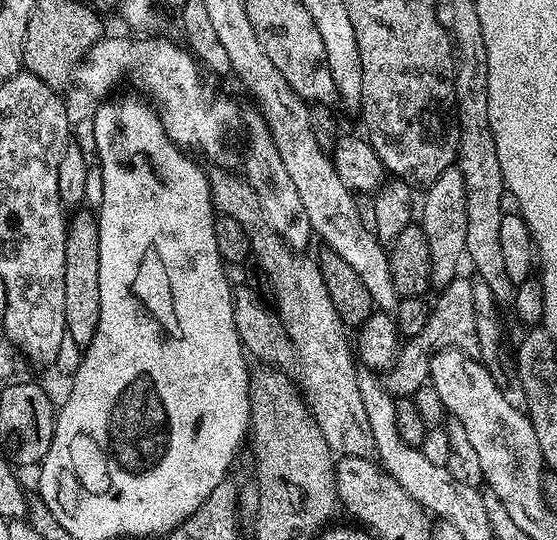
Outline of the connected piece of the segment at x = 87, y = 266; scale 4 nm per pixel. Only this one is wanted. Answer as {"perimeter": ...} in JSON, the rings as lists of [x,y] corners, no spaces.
{"perimeter":[[[83,212],[70,215],[65,240],[65,328],[68,338],[80,348],[86,348],[97,332],[97,320],[101,316],[99,220],[94,213],[79,213]]]}

